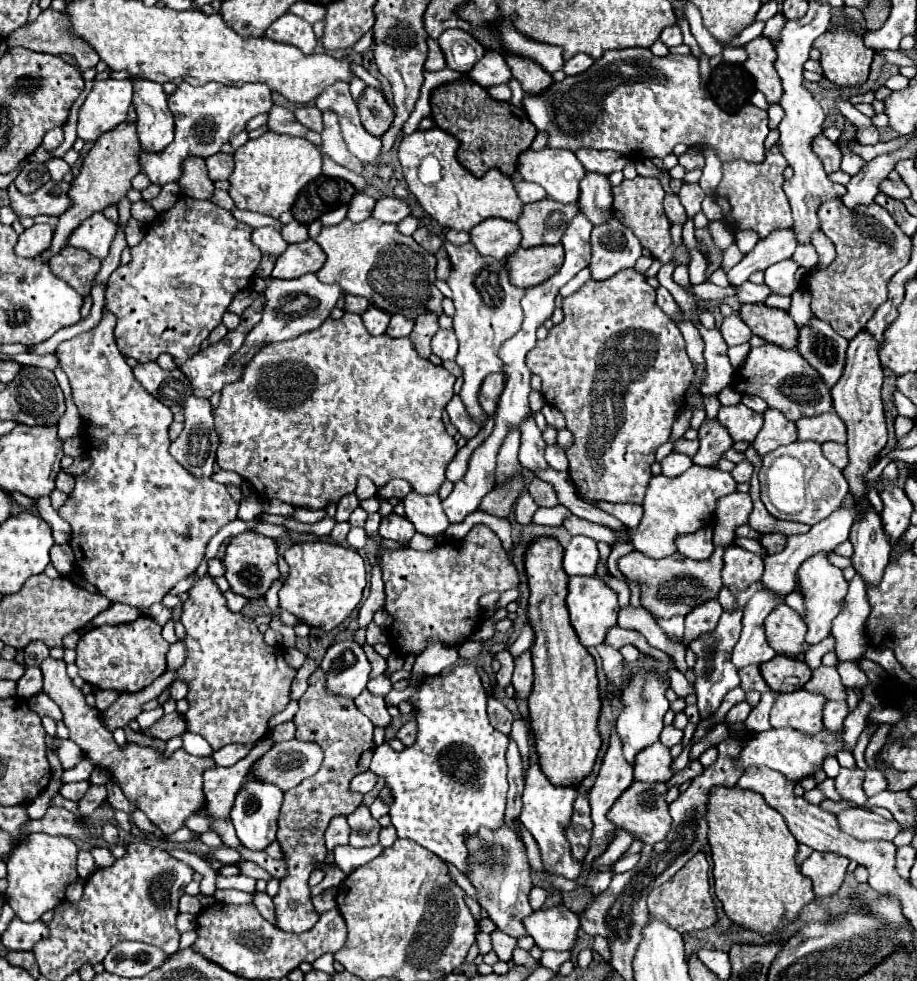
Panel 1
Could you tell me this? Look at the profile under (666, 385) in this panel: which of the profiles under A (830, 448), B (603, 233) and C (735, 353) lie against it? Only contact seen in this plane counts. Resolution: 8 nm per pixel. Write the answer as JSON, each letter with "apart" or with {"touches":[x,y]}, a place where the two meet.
{"A":"apart","B":{"touches":[611,275]},"C":"apart"}

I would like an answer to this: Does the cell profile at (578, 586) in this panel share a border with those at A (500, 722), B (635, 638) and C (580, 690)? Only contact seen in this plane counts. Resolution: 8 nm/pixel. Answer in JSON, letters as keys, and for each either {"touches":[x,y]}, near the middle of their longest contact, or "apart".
{"A":"apart","B":{"touches":[607,631]},"C":{"touches":[569,619]}}

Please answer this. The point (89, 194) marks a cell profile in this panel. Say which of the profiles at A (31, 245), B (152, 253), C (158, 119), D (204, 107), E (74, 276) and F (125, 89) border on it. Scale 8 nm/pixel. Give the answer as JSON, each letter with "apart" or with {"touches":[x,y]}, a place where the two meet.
{"A":{"touches":[50,244]},"B":"apart","C":{"touches":[137,135]},"D":{"touches":[139,161]},"E":{"touches":[56,253]},"F":{"touches":[111,130]}}

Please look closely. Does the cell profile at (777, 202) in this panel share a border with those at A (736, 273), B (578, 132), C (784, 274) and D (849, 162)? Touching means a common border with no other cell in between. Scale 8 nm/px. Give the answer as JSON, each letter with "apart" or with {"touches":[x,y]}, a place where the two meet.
{"A":{"touches":[776,230]},"B":{"touches":[747,161]},"C":"apart","D":"apart"}

